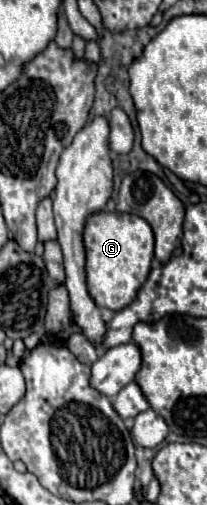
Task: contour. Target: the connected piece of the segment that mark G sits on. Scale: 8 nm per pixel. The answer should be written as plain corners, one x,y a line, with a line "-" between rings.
97,212
85,224
87,288
97,306
119,312
127,308
145,284
153,260
153,230
137,214

